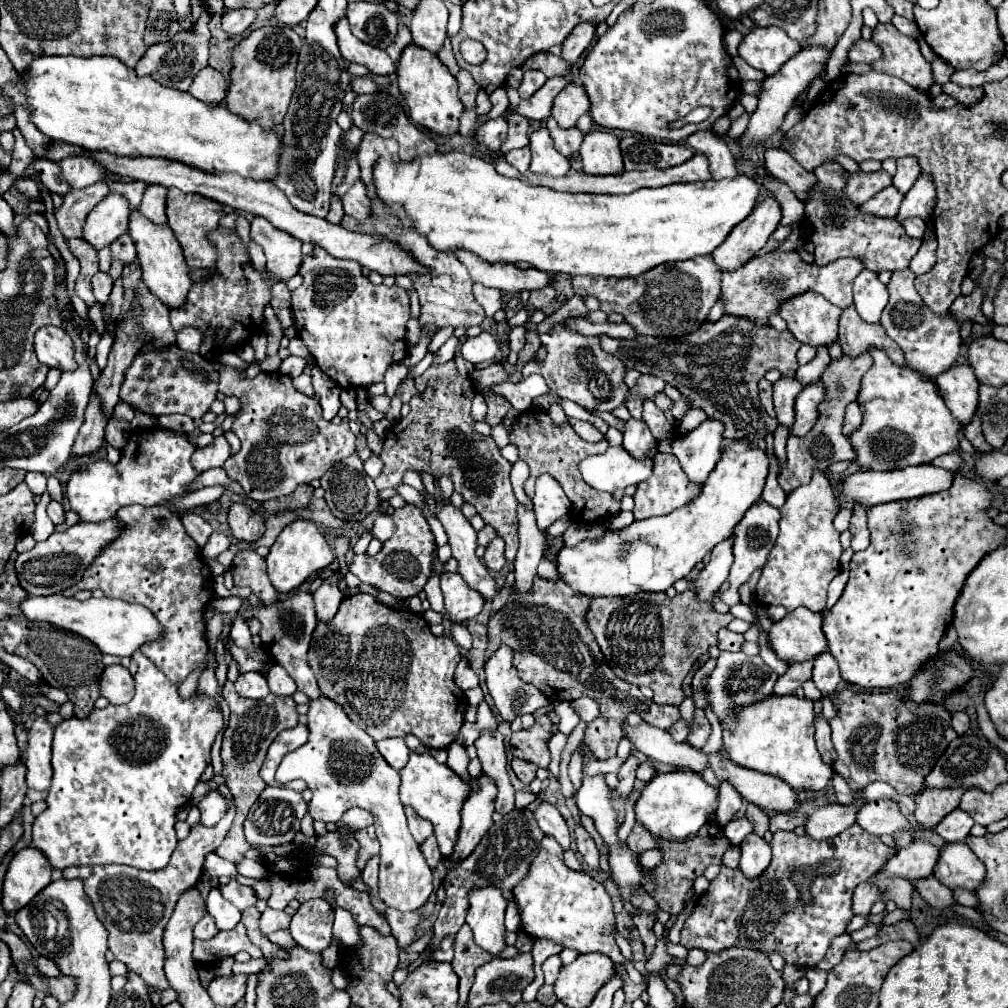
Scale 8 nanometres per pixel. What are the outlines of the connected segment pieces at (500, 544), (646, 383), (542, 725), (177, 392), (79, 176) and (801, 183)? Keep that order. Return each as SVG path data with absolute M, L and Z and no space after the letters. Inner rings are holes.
M496 535L492 539L492 543L488 543L486 553L484 553L484 565L490 571L500 571L504 567L506 559L504 559L504 539L500 535Z
M640 375L636 385L630 387L630 393L628 393L628 403L626 403L626 409L630 411L632 417L640 419L642 415L642 403L646 399L654 401L654 395L656 393L662 393L664 391L664 381L658 379L658 377L648 377L648 375Z
M546 715L536 717L534 725L530 729L522 729L518 733L512 733L510 739L510 751L514 757L536 763L538 767L548 767L550 753L546 747L546 741L550 737L552 723Z
M176 345L168 349L156 349L150 353L136 355L132 365L126 371L124 385L120 389L120 399L136 405L140 411L148 415L172 415L182 413L192 419L200 419L218 393L218 373L212 363L194 353L186 353Z
M70 157L60 163L62 177L72 189L84 189L92 183L98 183L106 171L98 167L98 163L92 163L90 157Z
M768 149L766 151L766 163L764 167L776 175L778 179L782 179L792 193L804 203L806 197L810 195L812 187L816 185L816 177L814 173L806 171L804 167L800 167L788 153L784 153L782 149Z

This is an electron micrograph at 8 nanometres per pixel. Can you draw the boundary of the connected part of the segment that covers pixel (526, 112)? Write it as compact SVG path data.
M554 77L554 79L548 79L544 83L544 87L540 87L532 99L528 101L520 101L516 109L506 109L504 111L504 117L510 115L510 113L518 113L518 115L524 115L526 119L530 121L542 121L542 119L548 119L550 117L550 107L552 107L552 101L554 97L566 87L566 79L564 77Z

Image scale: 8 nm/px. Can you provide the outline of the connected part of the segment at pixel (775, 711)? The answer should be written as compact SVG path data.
M794 693L782 697L774 695L772 699L764 699L760 703L752 703L752 707L742 707L740 711L736 711L736 731L728 731L724 727L724 749L734 763L780 777L788 781L794 791L822 791L834 775L832 767L822 763L822 757L814 743L814 703L810 699L800 699Z

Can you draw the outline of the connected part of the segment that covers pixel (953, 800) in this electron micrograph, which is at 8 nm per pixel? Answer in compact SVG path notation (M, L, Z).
M928 787L928 789L920 791L914 797L916 819L926 829L932 829L940 819L944 819L950 811L954 811L958 807L962 793L964 793L962 787L944 787L944 789Z

